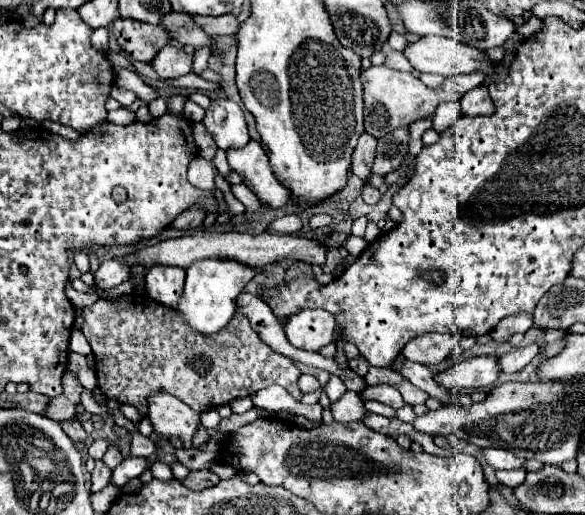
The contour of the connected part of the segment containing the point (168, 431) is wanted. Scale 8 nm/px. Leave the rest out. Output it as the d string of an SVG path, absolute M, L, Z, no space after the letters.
M155 392L147 402L147 418L153 430L163 436L177 436L185 448L191 448L191 438L201 424L199 414L193 412L183 400L167 392Z

